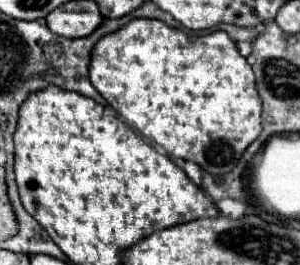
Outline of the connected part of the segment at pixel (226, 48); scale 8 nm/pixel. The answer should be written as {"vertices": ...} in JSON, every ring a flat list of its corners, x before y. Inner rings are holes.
{"vertices":[[135,18,131,20,127,26,123,26,121,30,101,38,95,48,93,48,93,56,91,56,91,68,89,68,89,78,91,84,103,94,103,98,107,100,107,104,131,126,135,128,149,144,161,146,169,158,181,158,181,160,191,160,195,164,199,164,205,172,215,174,215,176,225,176,227,172,231,172,239,158,243,156,243,152,247,150,247,146,261,134,261,98,257,92,257,84,255,84,255,76,251,66,247,64,247,60,239,54,237,44,225,34,225,32,211,32,211,34,203,34,203,36,195,36,195,34,187,34,183,30,171,28,161,20,147,20,147,18]]}

